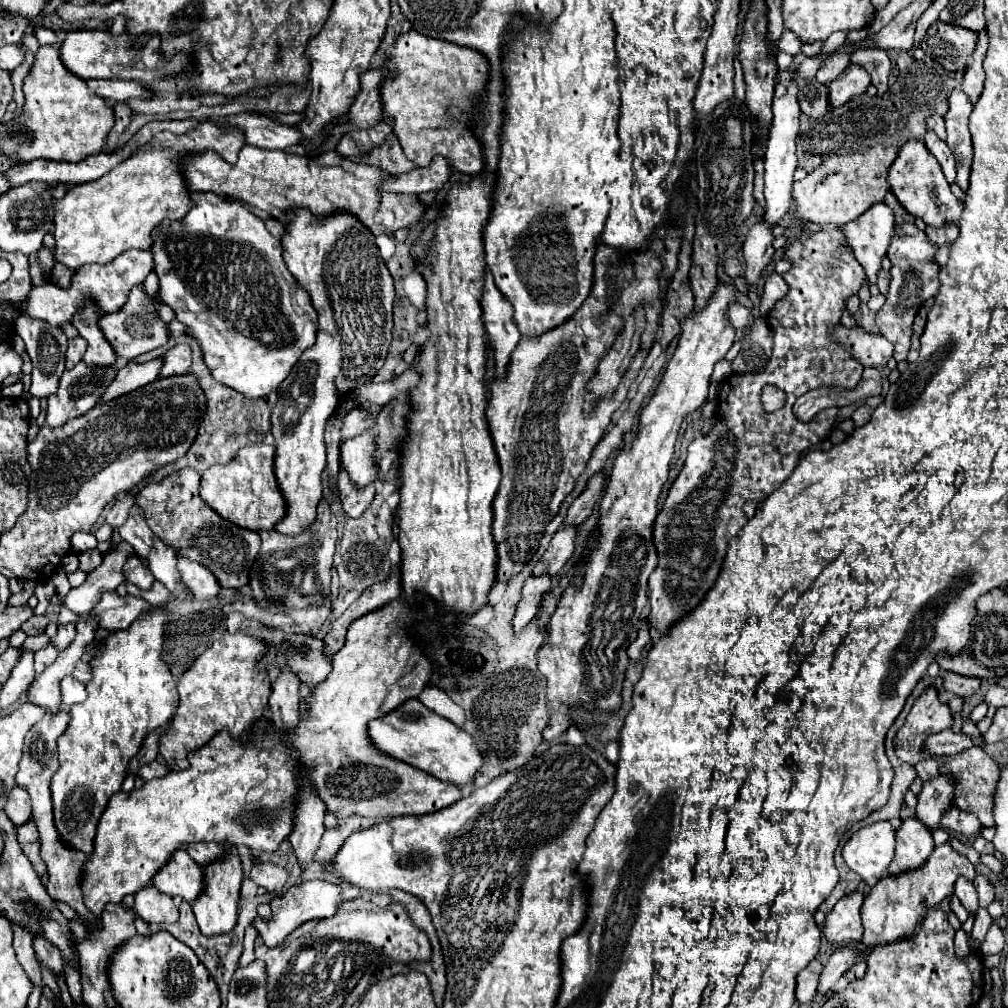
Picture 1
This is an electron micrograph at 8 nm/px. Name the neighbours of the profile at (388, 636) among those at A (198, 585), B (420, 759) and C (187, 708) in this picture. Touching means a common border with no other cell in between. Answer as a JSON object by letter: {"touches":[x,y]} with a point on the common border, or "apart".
{"A":"apart","B":{"touches":[402,760]},"C":{"touches":[211,739]}}

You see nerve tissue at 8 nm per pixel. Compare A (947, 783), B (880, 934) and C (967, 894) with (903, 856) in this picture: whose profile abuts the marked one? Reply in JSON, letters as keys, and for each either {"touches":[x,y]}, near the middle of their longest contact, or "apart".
{"A":{"touches":[923,823]},"B":{"touches":[914,868]},"C":"apart"}

